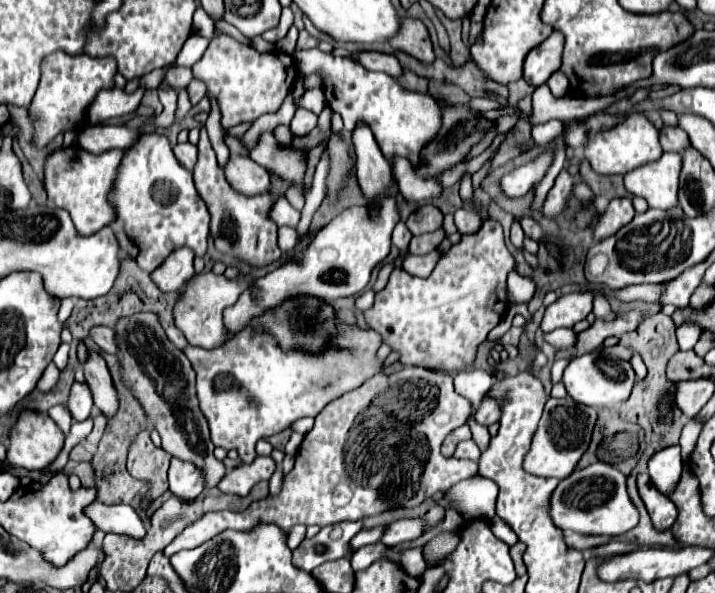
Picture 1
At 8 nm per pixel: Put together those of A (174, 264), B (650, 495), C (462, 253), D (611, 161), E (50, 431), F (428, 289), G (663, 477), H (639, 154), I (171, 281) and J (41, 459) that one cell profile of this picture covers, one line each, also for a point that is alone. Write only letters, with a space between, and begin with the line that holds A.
A I
B
C F
D H
E J
G

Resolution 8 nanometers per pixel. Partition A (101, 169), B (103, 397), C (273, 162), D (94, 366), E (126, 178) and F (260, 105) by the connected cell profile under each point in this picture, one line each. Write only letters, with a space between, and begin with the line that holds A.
A
B D
C
E
F

